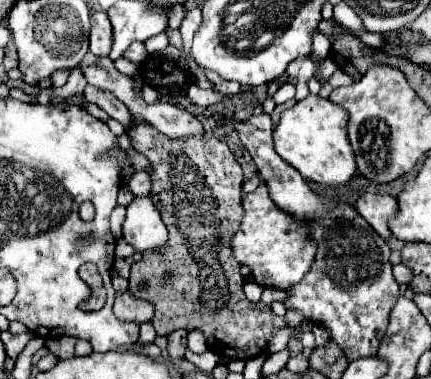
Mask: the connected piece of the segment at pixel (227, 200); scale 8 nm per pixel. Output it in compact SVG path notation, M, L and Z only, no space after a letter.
M135 121L135 131L127 131L127 135L133 143L133 149L143 153L153 165L151 199L169 231L167 247L163 247L163 251L145 251L143 259L131 265L129 277L131 293L139 299L151 301L155 307L155 317L151 323L157 335L169 335L175 329L199 329L205 333L209 349L223 359L249 359L263 353L271 341L273 331L287 327L287 319L275 315L263 301L249 301L243 293L245 279L239 275L241 265L235 261L229 247L229 239L237 231L243 217L243 171L235 161L235 155L223 141L209 133L203 133L203 137L191 135L187 139L167 139L159 135L159 131L155 131L155 127L149 123Z

